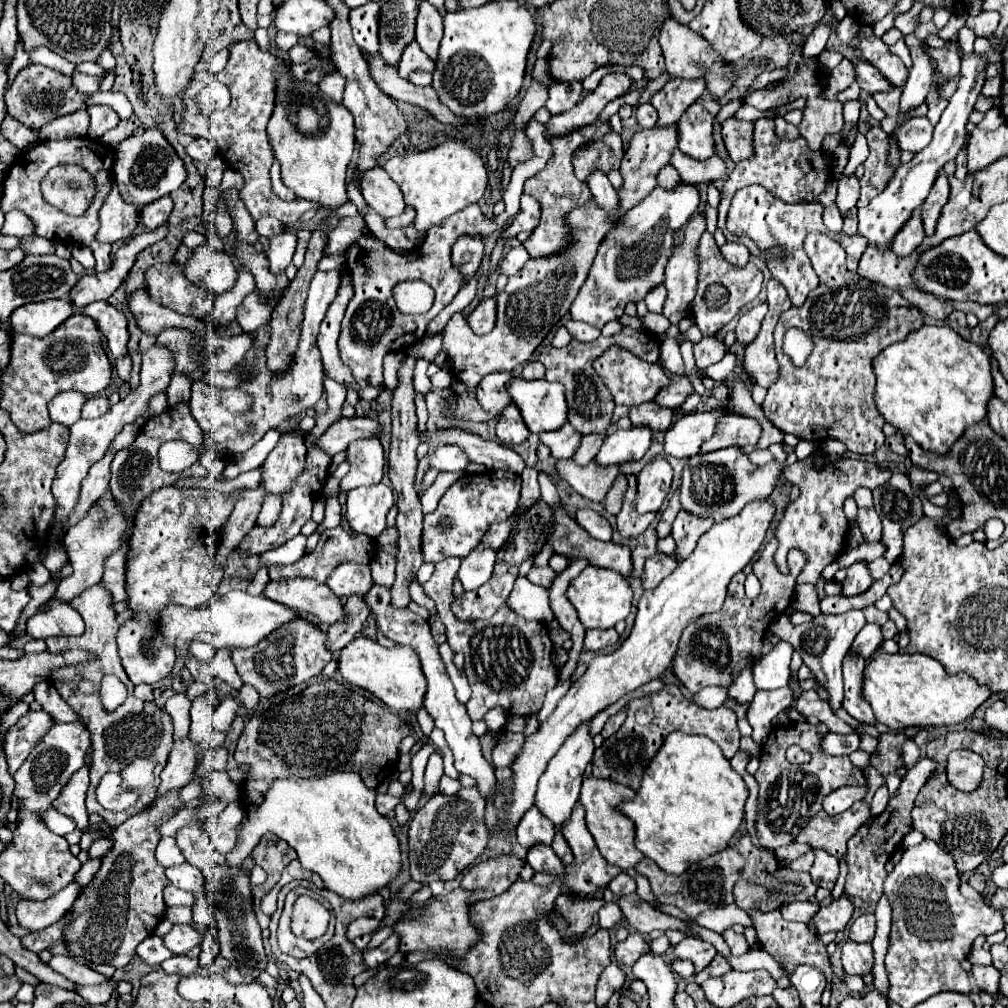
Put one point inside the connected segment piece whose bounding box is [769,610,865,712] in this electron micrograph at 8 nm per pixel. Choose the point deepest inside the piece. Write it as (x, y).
(822, 643)

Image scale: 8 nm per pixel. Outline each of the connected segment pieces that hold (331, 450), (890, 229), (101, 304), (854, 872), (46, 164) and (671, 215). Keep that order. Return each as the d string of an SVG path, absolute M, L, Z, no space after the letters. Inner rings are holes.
M341 418L335 422L319 440L319 448L323 448L329 456L335 456L337 452L343 452L353 440L359 438L381 438L383 428L377 418Z
M977 52L961 56L961 72L959 72L961 78L959 78L957 90L949 98L949 104L943 110L943 116L935 126L931 144L925 150L921 150L919 154L915 154L915 158L909 164L901 164L893 176L893 180L889 182L889 186L879 196L875 196L865 208L857 208L859 234L863 234L869 240L869 244L877 244L879 248L889 248L893 236L897 234L897 228L901 228L901 224L905 224L905 220L909 220L913 210L917 206L921 206L921 200L925 200L925 196L929 194L929 188L933 186L933 180L937 178L937 172L941 172L943 164L947 160L953 160L959 154L961 146L967 144L966 126L987 79L985 75L987 64L989 64L989 58L983 54L977 54Z
M97 300L97 302L91 302L89 306L81 308L81 314L89 316L97 322L99 330L107 338L107 346L113 356L123 356L127 352L127 340L129 340L127 318L119 308L111 306L105 300Z
M921 758L909 772L907 776L901 780L899 792L895 798L889 800L887 810L873 818L871 822L867 822L865 826L861 826L857 830L857 834L849 840L847 844L847 866L849 866L849 874L847 874L847 882L845 882L845 894L847 896L859 896L867 902L877 902L883 894L883 880L887 876L885 872L885 862L887 858L893 854L895 844L901 844L903 836L911 830L911 808L913 808L913 800L917 796L917 792L923 788L925 780L929 780L929 776L933 774L933 760L929 758ZM887 842L889 842L889 856L887 856Z
M73 138L73 140L47 140L47 142L41 142L37 144L33 150L27 150L27 152L21 152L15 160L15 164L11 166L9 174L7 174L7 180L3 182L3 194L1 199L1 210L3 212L9 212L13 209L20 209L25 212L27 216L33 220L35 224L35 235L47 238L49 240L63 240L63 242L69 242L69 244L85 244L89 246L93 252L93 256L96 261L95 270L97 272L103 272L111 268L111 244L99 244L95 240L95 234L97 234L97 228L99 228L99 218L97 218L97 212L105 200L105 196L109 194L111 190L111 172L113 172L113 150L105 144L97 144L93 138ZM59 164L75 164L75 166L81 166L83 170L87 170L93 180L97 182L95 184L95 196L91 200L91 206L87 208L87 212L79 218L75 216L69 216L65 212L61 212L59 208L51 206L49 202L45 202L45 198L41 196L41 180L47 176L47 172L53 168L53 166L59 166Z
M681 182L673 192L657 186L635 208L625 212L619 220L621 224L617 224L605 238L605 244L601 244L601 252L597 252L597 260L571 306L571 318L603 328L609 320L621 318L629 302L637 304L647 292L663 284L665 266L673 254L673 234L691 220L697 206L697 188Z

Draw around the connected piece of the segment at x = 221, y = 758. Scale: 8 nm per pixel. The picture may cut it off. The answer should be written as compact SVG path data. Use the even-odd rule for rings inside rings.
M217 746L217 748L207 748L203 752L203 758L201 758L201 764L195 772L195 778L197 780L203 780L203 774L209 772L209 770L223 770L225 764L227 764L227 748L225 746Z

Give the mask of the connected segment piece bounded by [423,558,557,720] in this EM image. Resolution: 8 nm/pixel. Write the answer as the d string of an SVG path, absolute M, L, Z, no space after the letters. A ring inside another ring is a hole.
M445 558L437 562L433 576L423 584L423 592L437 604L439 616L447 628L447 642L453 652L465 654L463 672L467 674L469 686L473 690L473 696L467 702L471 720L481 720L493 706L505 706L509 714L517 716L537 714L543 706L545 692L557 684L557 668L551 660L553 644L545 624L525 620L517 616L509 606L501 606L493 618L483 620L483 626L455 620L449 604L453 602L453 578L459 564L461 560L457 558Z

